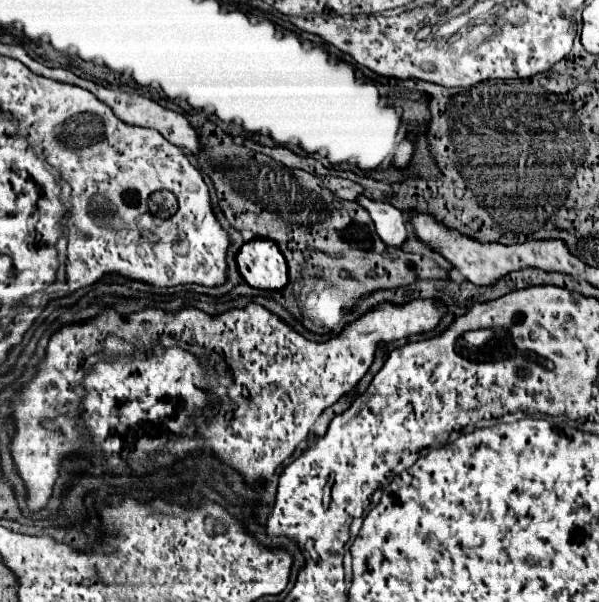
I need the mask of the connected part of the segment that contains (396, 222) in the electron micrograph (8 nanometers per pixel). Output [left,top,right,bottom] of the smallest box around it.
[357,195,407,247]

